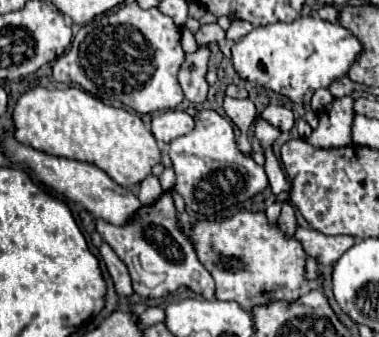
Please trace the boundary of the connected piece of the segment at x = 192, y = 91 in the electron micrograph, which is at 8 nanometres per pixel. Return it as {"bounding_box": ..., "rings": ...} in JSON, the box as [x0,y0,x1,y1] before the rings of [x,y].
{"bounding_box":[178,47,210,105],"rings":[[[200,47],[196,53],[186,55],[186,61],[182,63],[178,73],[184,97],[194,105],[202,105],[208,97],[208,83],[206,83],[208,55],[210,55],[208,47]]]}

